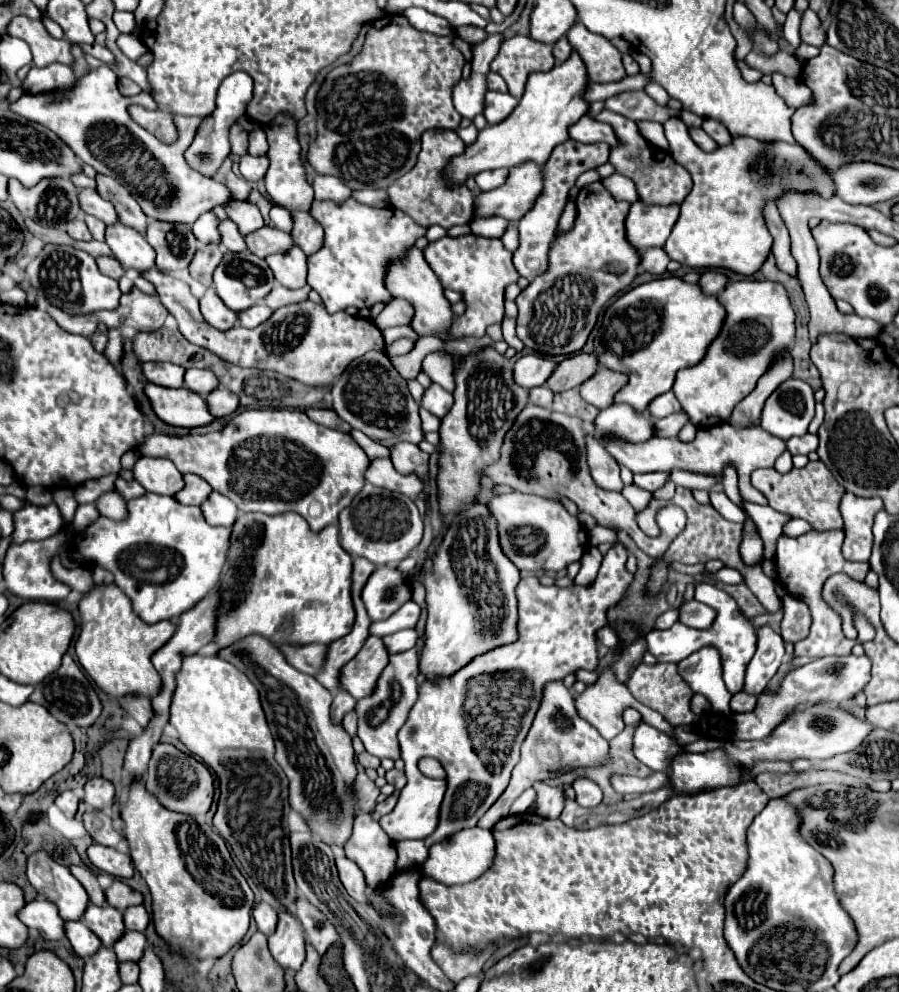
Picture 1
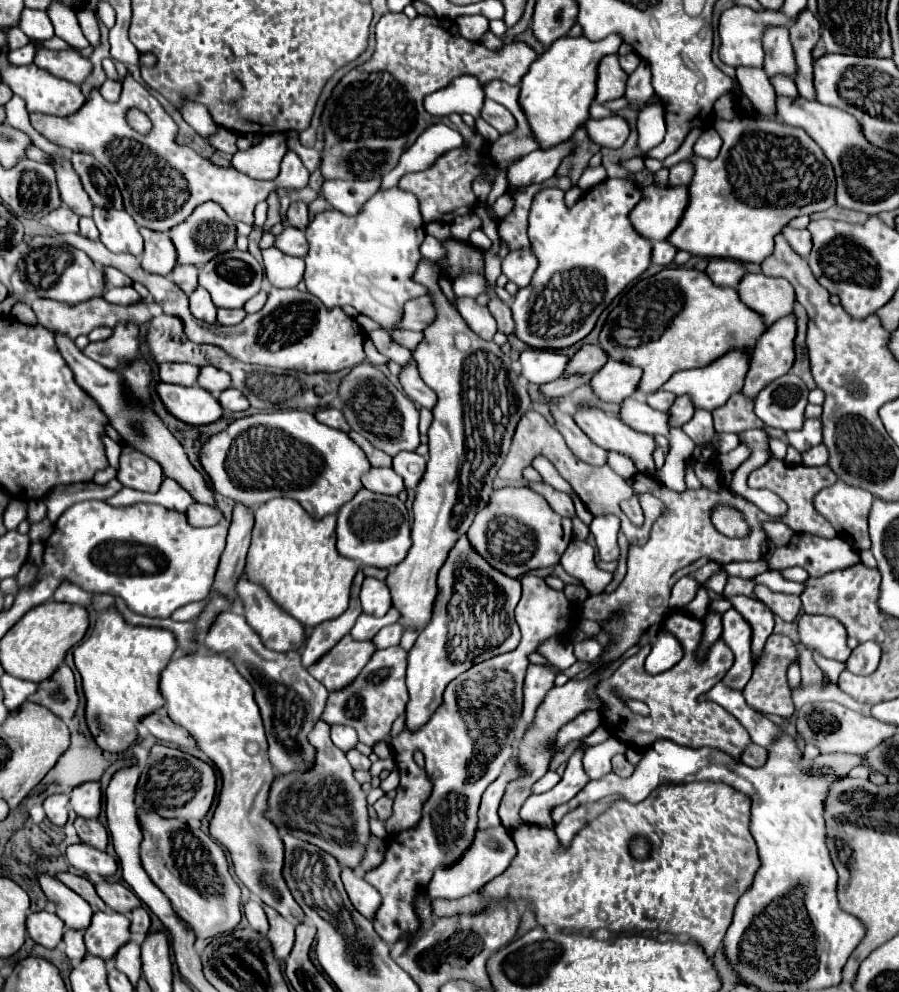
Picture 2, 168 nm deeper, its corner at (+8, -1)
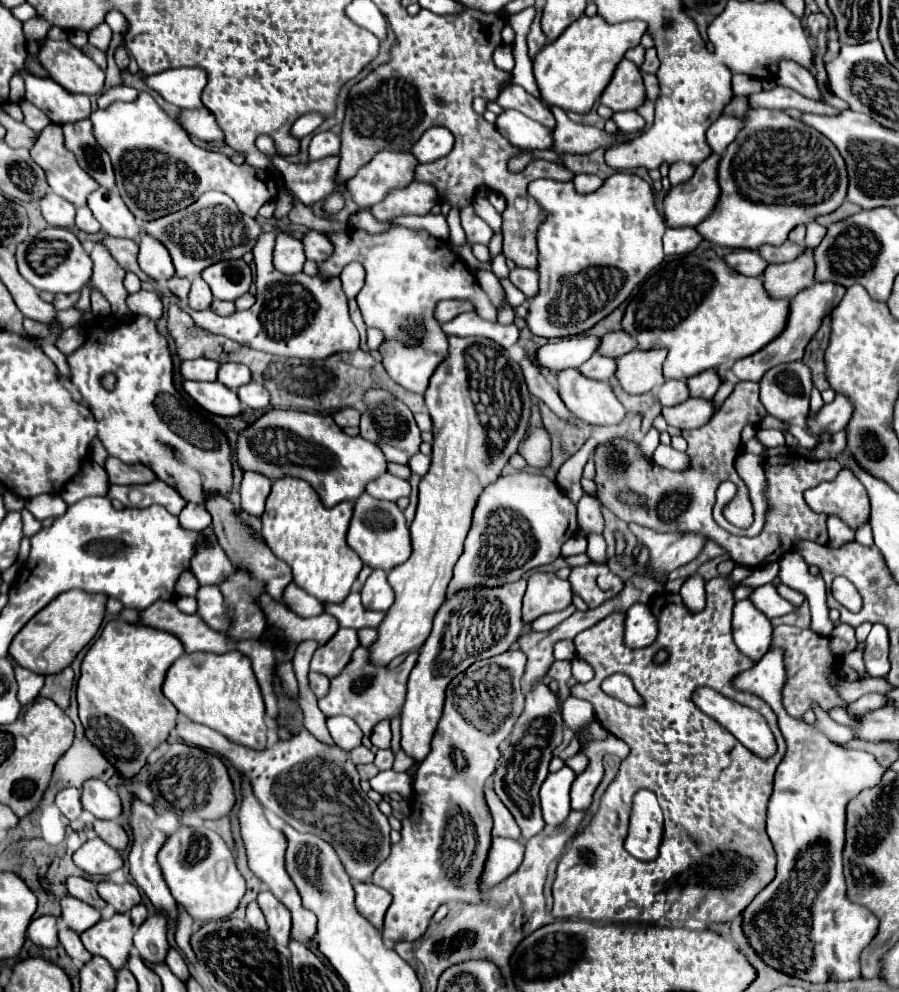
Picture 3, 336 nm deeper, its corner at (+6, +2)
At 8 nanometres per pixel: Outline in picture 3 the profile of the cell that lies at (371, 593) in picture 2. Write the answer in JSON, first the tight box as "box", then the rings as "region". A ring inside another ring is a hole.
{"box":[361,569,393,611],"region":[[[375,569],[363,589],[361,589],[361,603],[365,609],[371,611],[387,611],[393,605],[393,589],[387,583],[387,573],[381,569]]]}

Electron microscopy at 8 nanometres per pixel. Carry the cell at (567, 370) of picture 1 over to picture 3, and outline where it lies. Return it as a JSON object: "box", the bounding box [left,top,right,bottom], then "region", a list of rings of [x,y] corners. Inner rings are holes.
{"box":[599,331,637,359],"region":[[[615,331],[615,333],[607,333],[605,337],[601,337],[599,353],[617,359],[617,357],[623,357],[625,353],[633,351],[635,347],[637,347],[637,341],[629,333]]]}

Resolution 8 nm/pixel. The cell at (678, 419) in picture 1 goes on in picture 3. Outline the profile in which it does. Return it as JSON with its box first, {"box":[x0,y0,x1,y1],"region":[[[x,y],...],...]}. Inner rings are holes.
{"box":[687,369,721,397],"region":[[[707,369],[689,377],[687,385],[691,389],[691,397],[713,397],[721,385],[721,377],[717,369]]]}

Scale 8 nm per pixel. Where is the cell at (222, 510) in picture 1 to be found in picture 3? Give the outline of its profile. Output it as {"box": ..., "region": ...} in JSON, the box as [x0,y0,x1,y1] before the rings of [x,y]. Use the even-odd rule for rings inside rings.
{"box":[179,503,211,531],"region":[[[187,503],[183,507],[183,511],[179,513],[179,525],[183,529],[191,529],[191,531],[203,531],[205,527],[211,525],[211,515],[203,505],[195,505],[195,503]]]}

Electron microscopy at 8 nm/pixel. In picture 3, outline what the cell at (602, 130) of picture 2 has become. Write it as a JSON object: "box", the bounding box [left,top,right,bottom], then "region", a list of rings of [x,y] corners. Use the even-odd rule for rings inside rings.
{"box":[613,111,645,133],"region":[[[621,111],[613,115],[613,121],[617,123],[617,129],[623,133],[641,133],[645,127],[645,119],[637,111]]]}

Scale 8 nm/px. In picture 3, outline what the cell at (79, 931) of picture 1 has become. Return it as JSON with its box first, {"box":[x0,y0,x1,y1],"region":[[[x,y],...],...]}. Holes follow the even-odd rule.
{"box":[59,929,93,963],"region":[[[61,929],[61,931],[59,931],[59,941],[61,941],[61,945],[65,947],[65,951],[67,951],[67,955],[69,955],[71,959],[77,959],[77,961],[81,961],[81,963],[91,961],[93,955],[83,947],[83,943],[81,943],[81,939],[79,939],[79,935],[77,935],[75,931],[71,931],[71,929]]]}

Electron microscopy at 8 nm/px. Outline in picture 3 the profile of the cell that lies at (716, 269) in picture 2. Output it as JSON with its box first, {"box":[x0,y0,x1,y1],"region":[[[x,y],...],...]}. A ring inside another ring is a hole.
{"box":[725,249,769,275],"region":[[[739,249],[739,251],[733,251],[725,257],[727,265],[735,267],[739,273],[743,275],[763,275],[765,267],[769,265],[767,261],[763,261],[763,257],[759,257],[759,253],[751,251],[751,249]]]}

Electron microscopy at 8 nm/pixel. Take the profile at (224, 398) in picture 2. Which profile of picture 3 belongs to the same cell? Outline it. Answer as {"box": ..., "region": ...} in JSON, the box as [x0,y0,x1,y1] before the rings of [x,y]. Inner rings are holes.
{"box":[237,381,269,409],"region":[[[251,381],[247,385],[243,385],[239,391],[237,391],[239,399],[243,401],[245,407],[251,407],[251,409],[265,409],[269,407],[269,391],[263,389],[263,385]]]}

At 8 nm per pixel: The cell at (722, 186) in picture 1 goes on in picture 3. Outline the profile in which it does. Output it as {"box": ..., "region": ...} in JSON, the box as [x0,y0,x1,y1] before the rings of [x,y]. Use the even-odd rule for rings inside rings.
{"box":[697,109,849,249],"region":[[[753,109],[747,113],[747,125],[743,127],[743,133],[739,133],[737,141],[731,143],[723,153],[719,163],[719,185],[721,197],[717,207],[711,217],[697,225],[699,233],[723,247],[757,249],[763,243],[781,245],[797,225],[807,225],[819,215],[829,215],[839,209],[839,205],[845,201],[849,179],[843,157],[825,135],[783,111]]]}

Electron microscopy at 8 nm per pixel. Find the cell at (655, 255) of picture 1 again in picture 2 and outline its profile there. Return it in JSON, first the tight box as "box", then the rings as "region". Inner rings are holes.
{"box":[651,240,675,266],"region":[[[661,240],[661,242],[653,242],[653,252],[651,252],[651,262],[653,264],[659,264],[659,266],[667,266],[673,262],[673,256],[675,256],[675,248],[667,242],[667,240]]]}

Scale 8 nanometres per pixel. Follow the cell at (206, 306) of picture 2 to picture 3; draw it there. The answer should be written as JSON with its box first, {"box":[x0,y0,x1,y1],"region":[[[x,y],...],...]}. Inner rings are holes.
{"box":[189,277,213,311],"region":[[[195,277],[189,291],[189,307],[203,311],[211,307],[211,301],[213,301],[213,293],[207,289],[207,283],[201,277]]]}

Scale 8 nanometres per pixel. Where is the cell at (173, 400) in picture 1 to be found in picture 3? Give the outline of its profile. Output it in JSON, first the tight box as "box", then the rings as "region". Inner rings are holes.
{"box":[183,381,241,415],"region":[[[185,381],[183,389],[209,413],[215,415],[239,415],[241,401],[235,391],[227,389],[223,383],[201,383],[201,381]]]}

